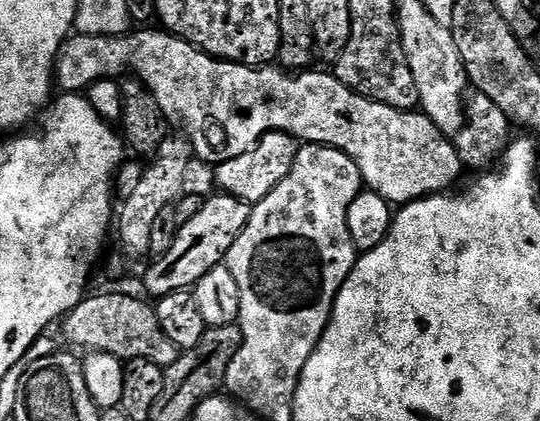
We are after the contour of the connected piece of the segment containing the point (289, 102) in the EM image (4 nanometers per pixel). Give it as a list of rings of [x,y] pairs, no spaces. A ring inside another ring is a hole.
[[[135,29],[128,34],[113,37],[72,34],[63,42],[59,56],[55,59],[54,86],[63,93],[83,93],[99,79],[115,79],[119,75],[138,79],[155,98],[164,120],[170,126],[172,123],[180,127],[178,130],[190,143],[194,158],[210,165],[241,157],[241,153],[253,149],[259,139],[270,131],[280,131],[303,143],[335,147],[348,155],[357,169],[361,169],[366,190],[376,191],[384,201],[392,205],[412,203],[426,199],[429,195],[446,192],[450,188],[447,186],[465,171],[465,166],[458,159],[454,142],[441,129],[437,129],[422,110],[398,111],[395,107],[367,99],[328,72],[326,75],[316,69],[303,69],[292,73],[275,65],[246,67],[207,55],[193,44],[178,39],[170,31],[147,30],[151,29]]]

